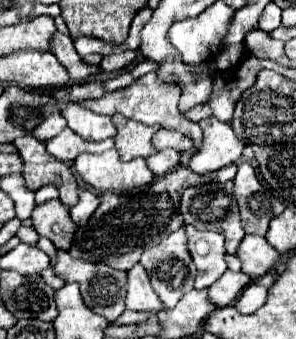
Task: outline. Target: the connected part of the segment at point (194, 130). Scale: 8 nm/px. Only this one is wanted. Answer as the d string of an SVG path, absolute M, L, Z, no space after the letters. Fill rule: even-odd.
M146 74L142 78L138 78L134 84L122 88L122 90L116 90L116 92L108 92L106 96L98 98L98 100L78 100L76 104L96 112L96 114L104 114L104 116L112 116L116 112L120 112L122 116L126 118L134 118L138 122L144 122L144 124L160 124L162 128L168 128L168 130L178 130L182 134L186 134L188 138L194 140L194 148L200 148L202 144L202 130L196 122L188 122L182 118L180 110L178 110L178 100L180 100L180 88L170 84L160 84L156 80L156 74ZM192 124L192 126L188 126Z

